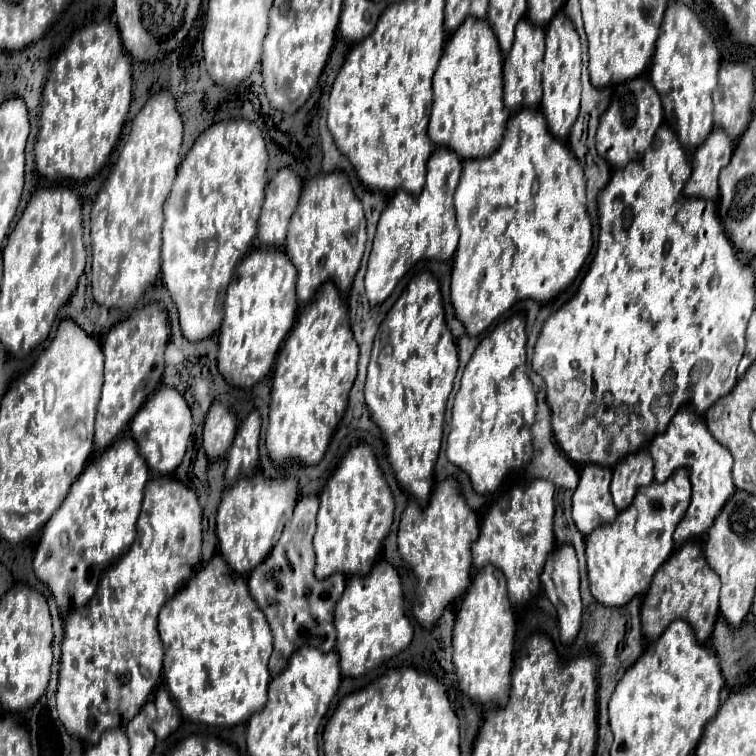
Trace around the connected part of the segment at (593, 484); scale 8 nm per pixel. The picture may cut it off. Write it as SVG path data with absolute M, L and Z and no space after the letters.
M584 466L578 488L572 498L572 518L578 530L586 536L596 526L612 522L618 510L610 496L612 470L602 466Z

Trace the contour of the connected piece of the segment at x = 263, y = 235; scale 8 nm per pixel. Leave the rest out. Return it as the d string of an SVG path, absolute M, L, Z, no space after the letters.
M288 168L278 170L266 188L266 198L258 222L258 242L260 246L284 248L284 238L292 210L300 198L302 180L296 178Z

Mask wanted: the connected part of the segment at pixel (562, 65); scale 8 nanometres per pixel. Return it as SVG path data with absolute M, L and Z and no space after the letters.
M558 12L550 24L546 26L546 56L544 56L544 72L542 72L542 102L540 110L548 122L548 128L556 138L566 138L572 124L578 118L580 108L580 70L582 70L582 44L580 36L574 28L574 22Z

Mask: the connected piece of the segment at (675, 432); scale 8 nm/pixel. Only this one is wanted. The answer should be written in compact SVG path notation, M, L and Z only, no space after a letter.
M682 406L680 414L672 418L664 434L658 434L652 444L650 444L650 454L654 458L654 478L656 482L666 480L676 468L688 468L690 472L690 482L692 482L692 500L690 506L684 514L684 518L678 522L674 540L676 544L684 542L684 538L698 538L702 536L714 522L716 514L720 514L724 502L734 494L734 484L732 484L732 454L724 450L712 438L708 428L704 426L704 420L692 410L692 406Z

